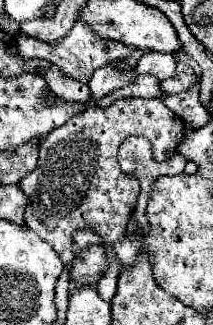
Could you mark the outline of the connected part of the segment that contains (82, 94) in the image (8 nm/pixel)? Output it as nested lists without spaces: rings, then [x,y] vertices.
[[[50,63],[50,67],[42,69],[40,75],[44,79],[48,79],[50,83],[50,89],[58,95],[58,97],[64,97],[64,99],[78,99],[80,103],[86,103],[90,99],[90,89],[88,85],[72,79],[72,77],[66,77],[60,69],[54,67],[54,63]]]

